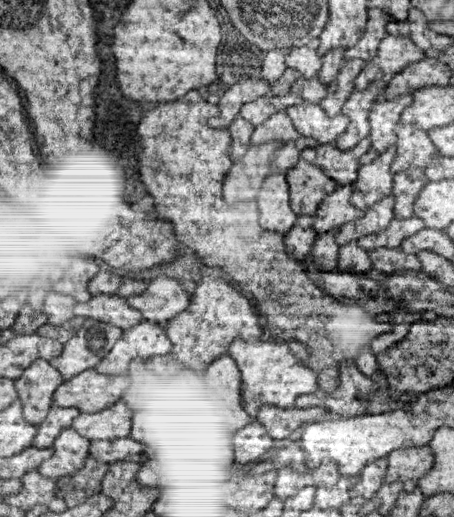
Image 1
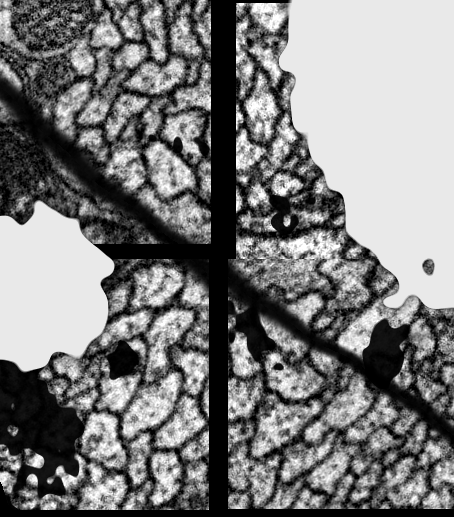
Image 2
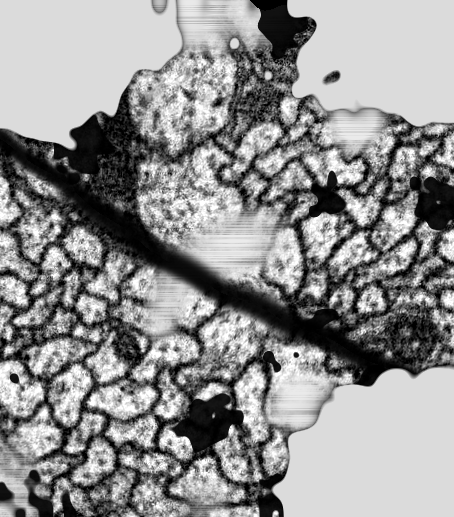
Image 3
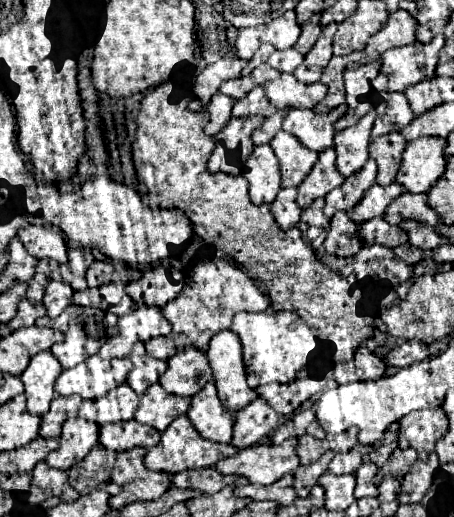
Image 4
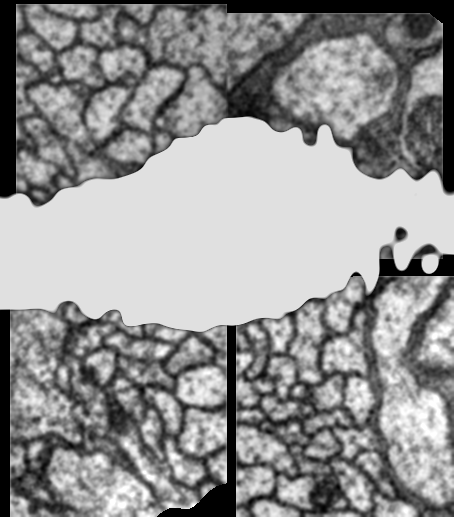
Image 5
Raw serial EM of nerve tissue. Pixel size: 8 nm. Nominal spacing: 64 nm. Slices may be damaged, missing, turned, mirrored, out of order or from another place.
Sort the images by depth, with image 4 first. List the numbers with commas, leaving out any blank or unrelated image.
4, 5, 1, 2, 3

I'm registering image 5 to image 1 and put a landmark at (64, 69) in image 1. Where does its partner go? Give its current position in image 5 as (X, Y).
(253, 24)

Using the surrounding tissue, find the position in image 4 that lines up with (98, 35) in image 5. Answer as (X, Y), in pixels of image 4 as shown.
(148, 375)

